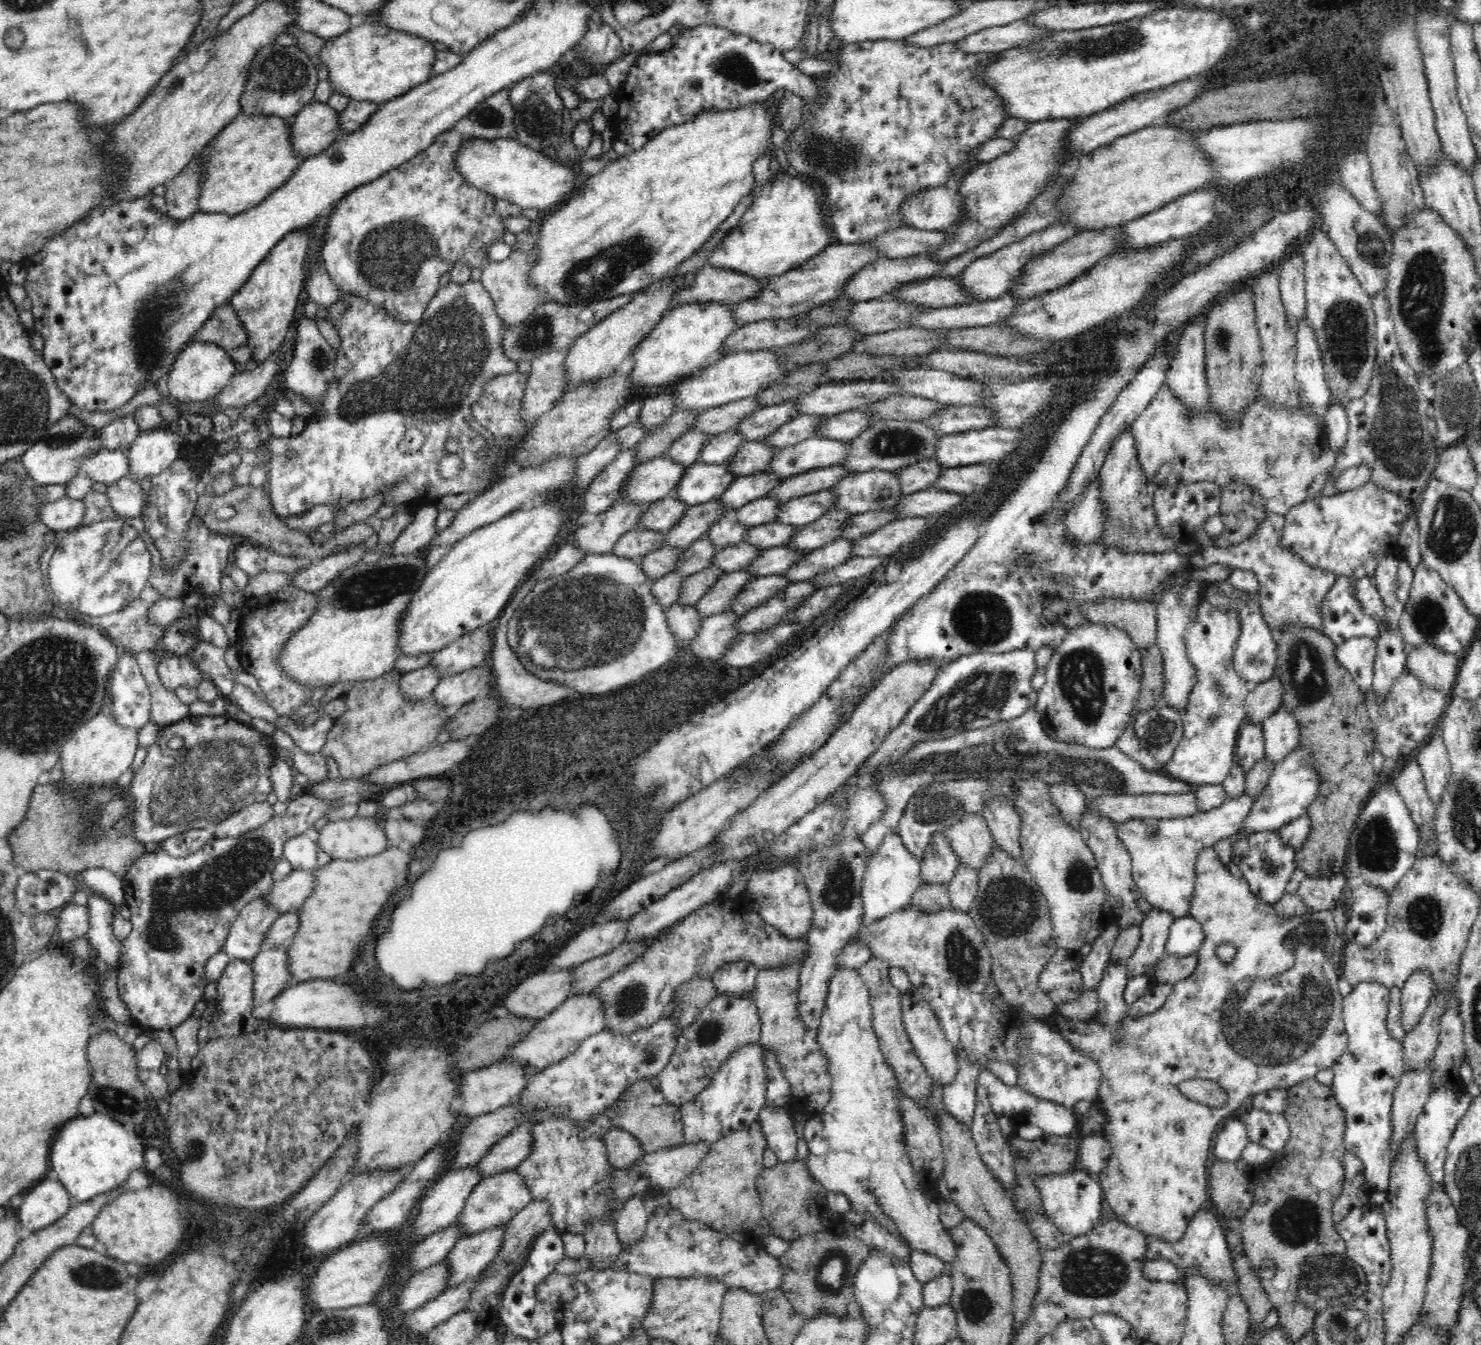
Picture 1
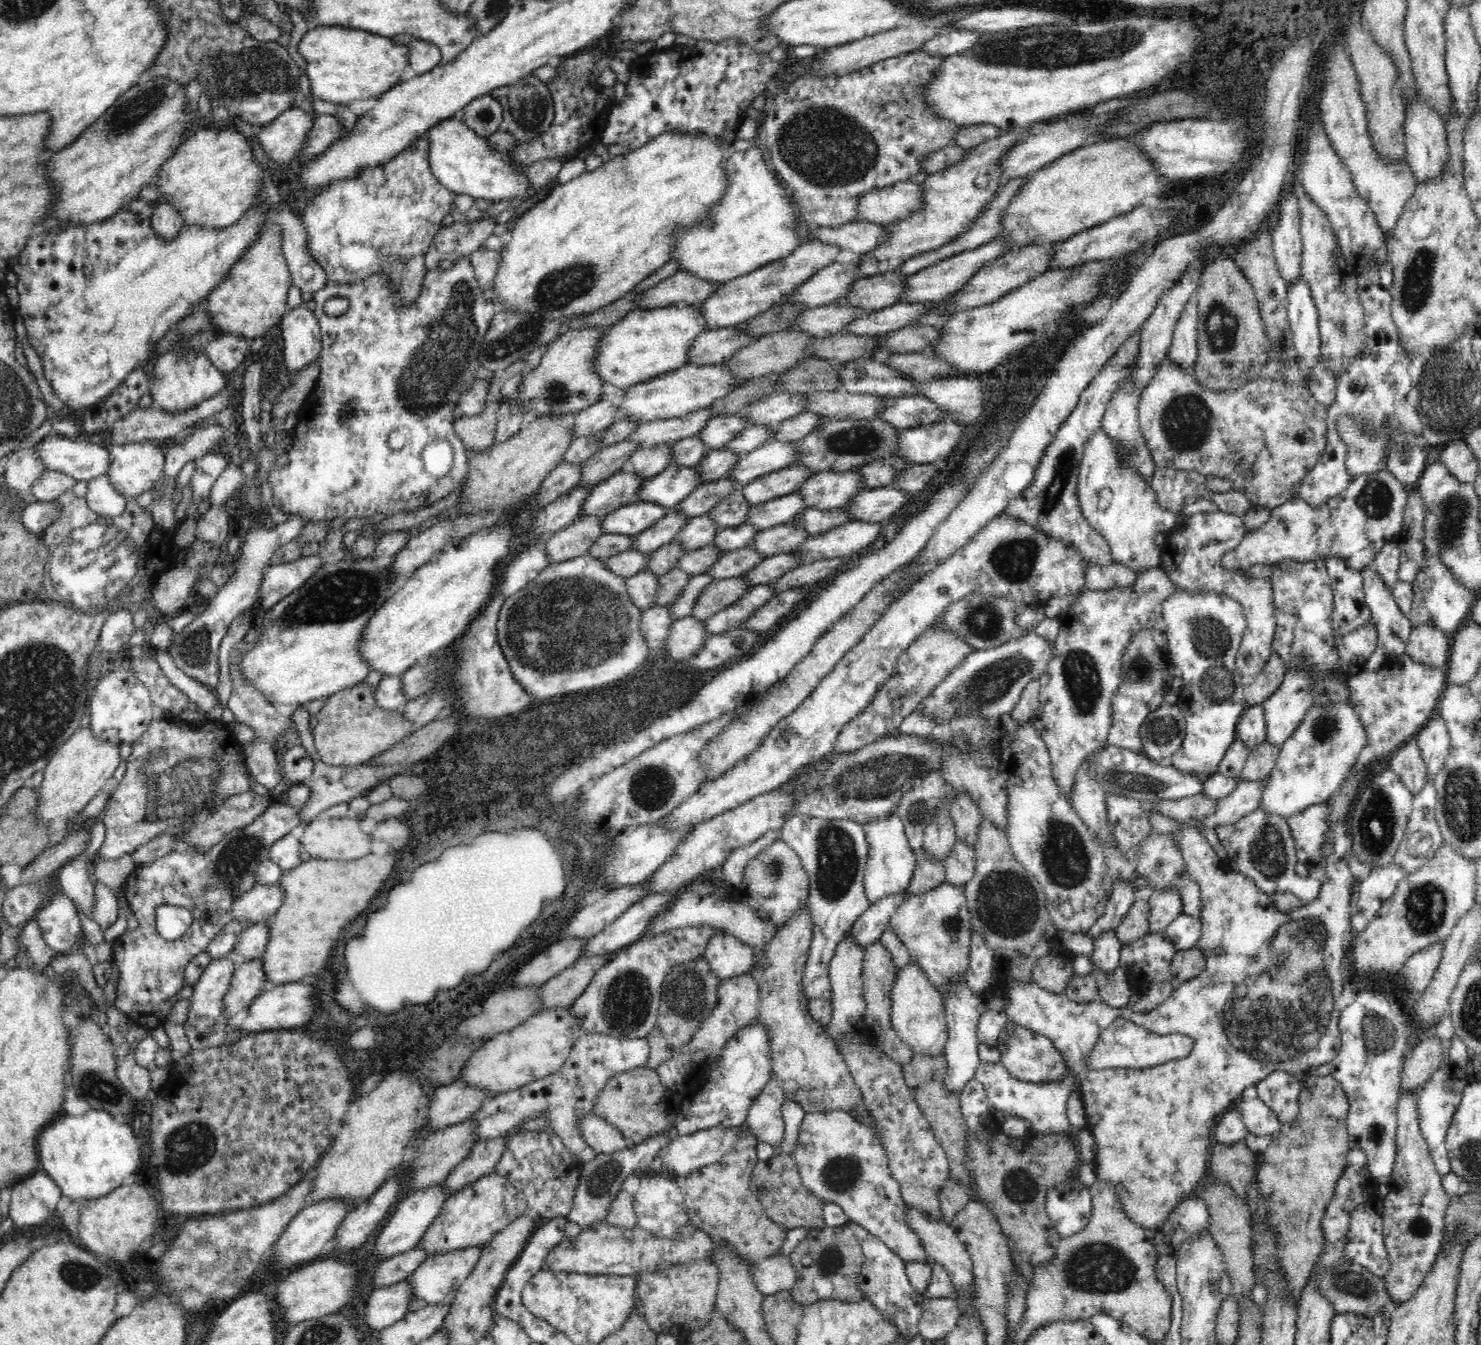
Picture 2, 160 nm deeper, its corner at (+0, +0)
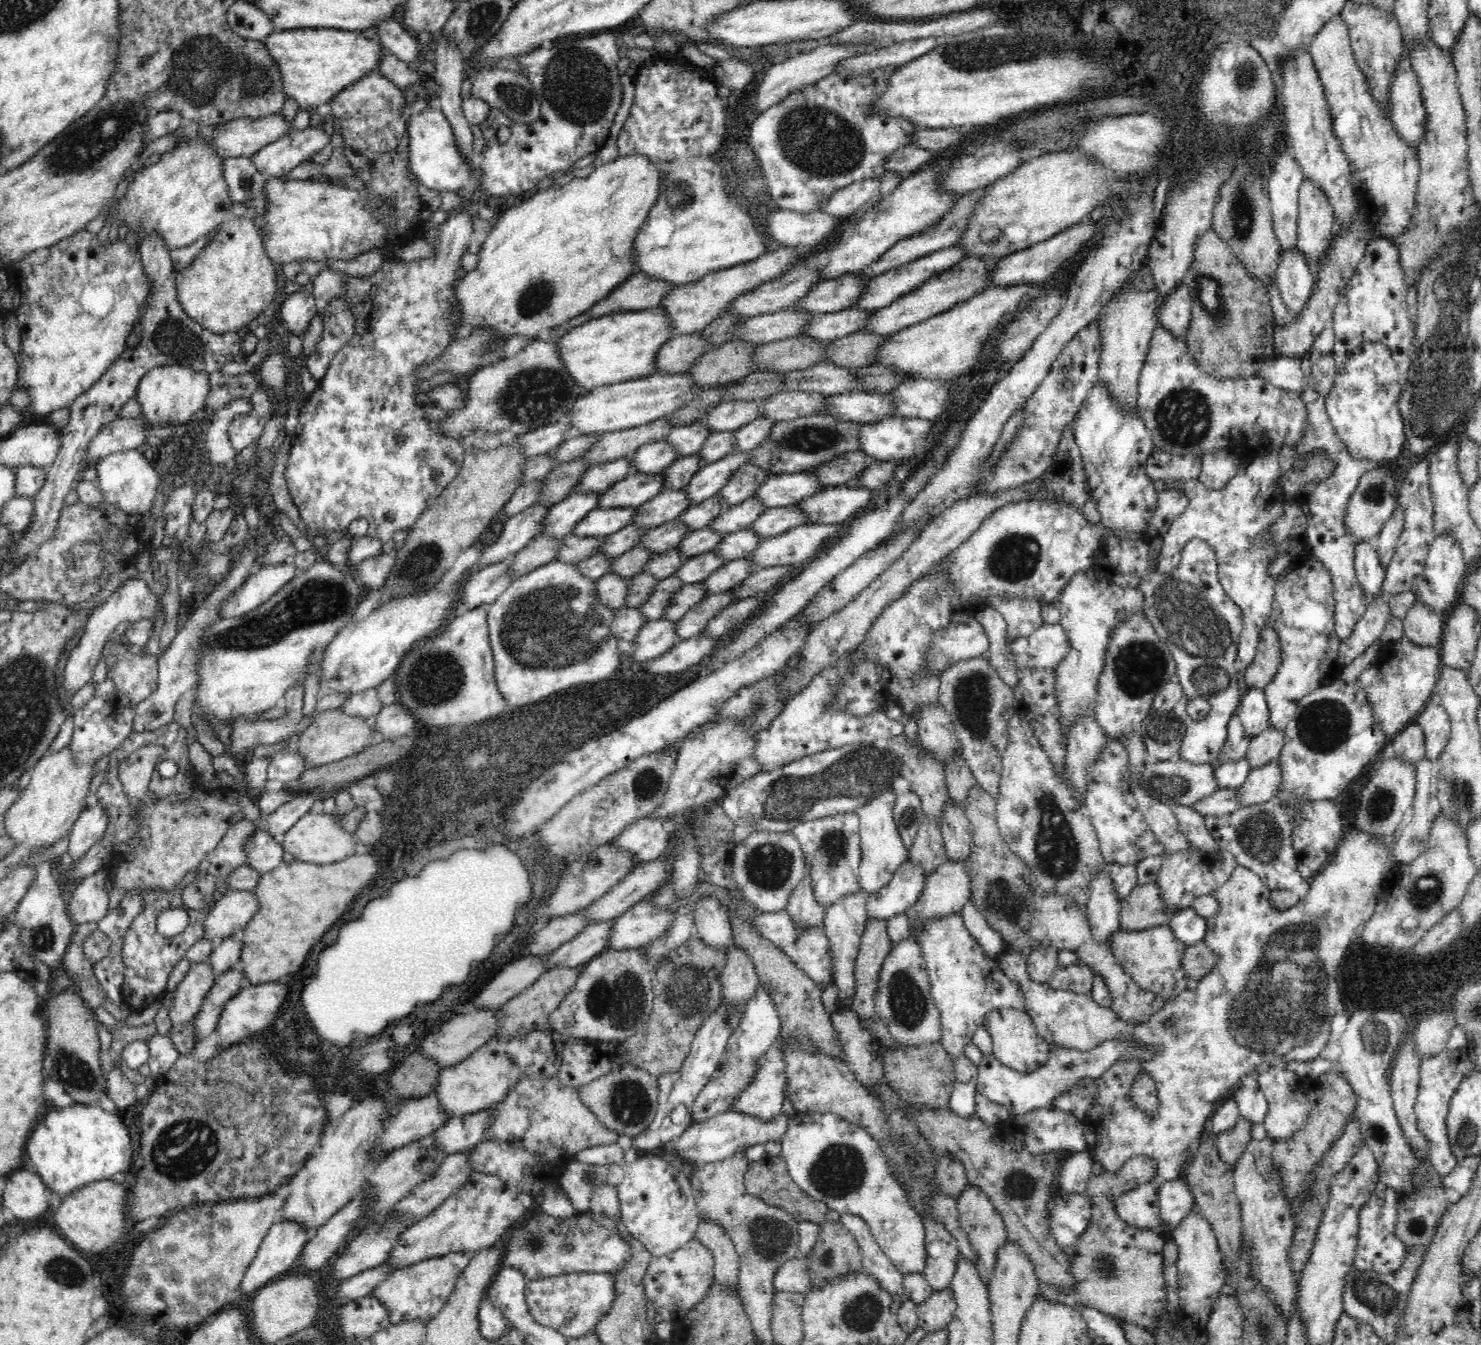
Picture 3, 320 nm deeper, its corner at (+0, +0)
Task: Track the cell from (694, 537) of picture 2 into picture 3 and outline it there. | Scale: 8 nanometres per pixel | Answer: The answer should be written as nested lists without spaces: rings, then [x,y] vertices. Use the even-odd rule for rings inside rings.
[[[679,519],[664,522],[660,526],[650,527],[638,547],[644,547],[653,553],[664,553],[671,549],[677,549],[680,542],[684,540],[684,536],[691,530],[692,528],[684,526]]]

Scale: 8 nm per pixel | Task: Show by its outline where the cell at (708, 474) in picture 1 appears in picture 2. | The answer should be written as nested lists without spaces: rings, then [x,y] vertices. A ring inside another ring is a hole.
[[[668,465],[662,472],[648,477],[640,486],[638,501],[658,504],[672,510],[698,486],[702,486],[702,481],[695,467]]]

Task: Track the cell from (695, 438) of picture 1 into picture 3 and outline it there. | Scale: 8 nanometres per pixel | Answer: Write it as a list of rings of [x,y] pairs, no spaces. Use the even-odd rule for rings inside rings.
[[[631,457],[619,458],[612,462],[604,462],[592,465],[582,476],[580,484],[576,486],[574,493],[591,494],[604,493],[616,482],[634,475],[634,468],[631,465]]]

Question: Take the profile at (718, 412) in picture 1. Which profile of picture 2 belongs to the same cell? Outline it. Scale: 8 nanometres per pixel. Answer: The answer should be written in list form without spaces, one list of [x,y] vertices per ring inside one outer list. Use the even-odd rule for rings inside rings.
[[[708,407],[688,413],[686,416],[642,421],[628,439],[637,442],[640,449],[675,442],[697,436],[699,430],[714,416],[716,414]]]

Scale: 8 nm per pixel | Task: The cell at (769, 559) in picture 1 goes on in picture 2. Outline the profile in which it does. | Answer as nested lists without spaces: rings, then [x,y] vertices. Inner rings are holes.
[[[752,546],[724,551],[718,561],[705,573],[718,579],[740,577],[747,570],[754,568],[756,564],[760,564],[764,558],[766,558],[766,555],[756,552],[756,549],[752,549]]]

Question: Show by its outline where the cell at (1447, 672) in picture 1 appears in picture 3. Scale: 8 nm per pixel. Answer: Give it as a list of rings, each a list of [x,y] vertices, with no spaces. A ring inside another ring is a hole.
[[[1416,598],[1413,607],[1403,619],[1404,632],[1412,642],[1424,646],[1438,648],[1444,631],[1445,617],[1436,614],[1434,609],[1424,605],[1420,598]]]

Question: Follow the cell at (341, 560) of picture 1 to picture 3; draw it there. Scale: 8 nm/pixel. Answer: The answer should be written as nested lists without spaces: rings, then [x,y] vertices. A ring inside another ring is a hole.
[[[292,561],[278,565],[263,565],[221,604],[220,617],[239,618],[252,612],[273,597],[282,586],[288,584],[296,574]]]

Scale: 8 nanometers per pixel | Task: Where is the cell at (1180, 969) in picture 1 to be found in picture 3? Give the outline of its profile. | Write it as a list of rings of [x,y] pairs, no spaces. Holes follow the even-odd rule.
[[[1201,940],[1184,950],[1182,969],[1191,983],[1200,982],[1215,968],[1218,960],[1216,952]]]

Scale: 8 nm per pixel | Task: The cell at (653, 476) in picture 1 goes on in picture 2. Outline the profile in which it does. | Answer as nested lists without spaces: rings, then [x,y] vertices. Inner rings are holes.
[[[622,470],[611,478],[597,483],[590,490],[582,506],[580,519],[594,516],[602,518],[622,506],[635,503],[638,500],[640,486],[646,482],[646,479],[646,477],[638,477],[630,471]]]

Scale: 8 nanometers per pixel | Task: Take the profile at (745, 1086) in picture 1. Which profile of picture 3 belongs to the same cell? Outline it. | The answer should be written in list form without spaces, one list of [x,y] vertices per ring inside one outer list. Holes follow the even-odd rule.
[[[762,981],[758,984],[754,996],[748,1000],[740,1021],[738,1029],[728,1042],[719,1068],[694,1100],[692,1125],[704,1122],[708,1118],[714,1118],[716,1114],[722,1114],[722,1112],[734,1111],[733,1100],[737,1099],[738,1094],[744,1091],[752,1080],[759,1058],[766,1054],[768,1048],[779,1038],[781,1020],[774,1000]]]

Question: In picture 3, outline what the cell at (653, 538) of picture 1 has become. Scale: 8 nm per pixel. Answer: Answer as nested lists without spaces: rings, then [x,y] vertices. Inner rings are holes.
[[[570,532],[563,538],[563,546],[560,547],[558,558],[554,561],[556,563],[569,564],[586,560],[586,558],[596,555],[602,546],[602,542],[604,542],[604,535],[598,537],[576,536]]]

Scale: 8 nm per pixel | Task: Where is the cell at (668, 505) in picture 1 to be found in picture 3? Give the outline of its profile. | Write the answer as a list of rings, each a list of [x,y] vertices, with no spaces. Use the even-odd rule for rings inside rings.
[[[594,508],[582,522],[578,522],[571,532],[576,536],[598,537],[618,532],[624,526],[634,525],[633,508],[602,509]]]

